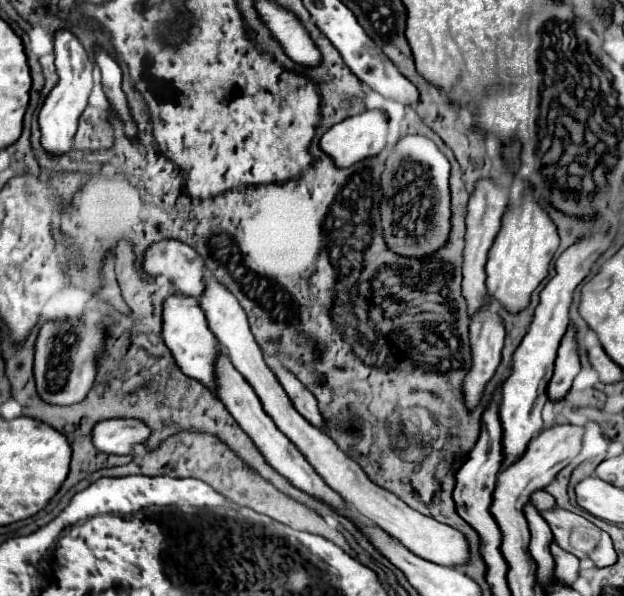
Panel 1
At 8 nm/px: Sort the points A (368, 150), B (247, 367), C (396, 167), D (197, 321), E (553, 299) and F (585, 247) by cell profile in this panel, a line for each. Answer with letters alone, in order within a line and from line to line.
A
B
C
D
E F

